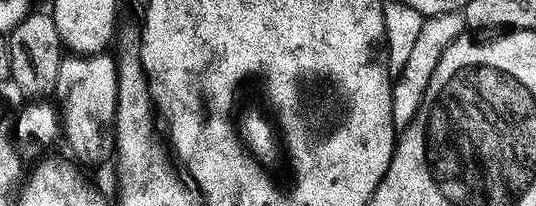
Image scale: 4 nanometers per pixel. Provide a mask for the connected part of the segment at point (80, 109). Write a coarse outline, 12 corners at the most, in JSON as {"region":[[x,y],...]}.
{"region":[[66,56],[60,134],[79,163],[98,162],[114,121],[118,65]]}

